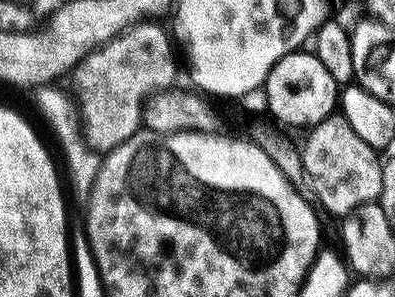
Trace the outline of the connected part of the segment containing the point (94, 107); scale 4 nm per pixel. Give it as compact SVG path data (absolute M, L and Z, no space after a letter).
M141 22L132 24L118 33L112 40L101 48L95 48L87 56L83 56L80 63L72 69L70 81L76 87L74 99L79 107L80 122L83 125L84 139L88 146L99 154L113 152L126 138L135 132L141 131L144 119L144 106L149 97L158 92L167 92L177 83L176 80L176 52L174 40L160 22Z

